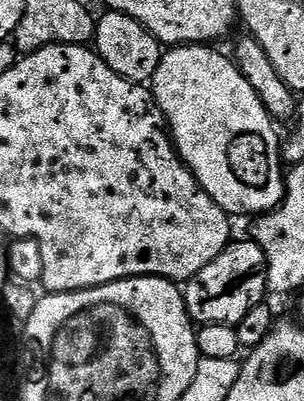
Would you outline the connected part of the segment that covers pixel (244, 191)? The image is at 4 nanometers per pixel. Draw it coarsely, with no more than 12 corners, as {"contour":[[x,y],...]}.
{"contour":[[208,45],[160,56],[172,146],[229,216],[284,202],[273,116]]}

